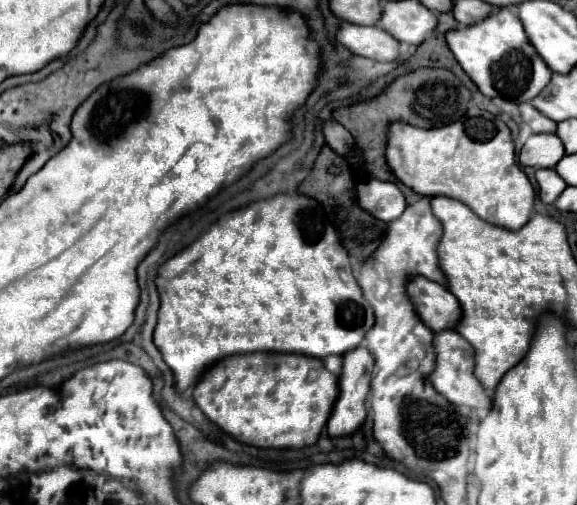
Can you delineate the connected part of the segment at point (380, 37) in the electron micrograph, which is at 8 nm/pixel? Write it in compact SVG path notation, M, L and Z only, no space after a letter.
M344 22L336 34L336 42L358 56L378 62L394 62L400 56L400 42L378 26L356 26Z

